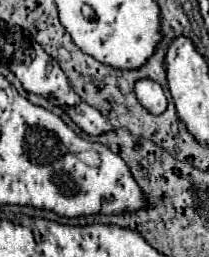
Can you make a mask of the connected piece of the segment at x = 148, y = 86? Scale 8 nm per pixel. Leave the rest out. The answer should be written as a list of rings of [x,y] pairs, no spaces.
[[[139,80],[135,84],[135,96],[141,102],[141,106],[151,110],[151,114],[163,114],[163,110],[167,108],[167,98],[161,86],[153,80]]]

